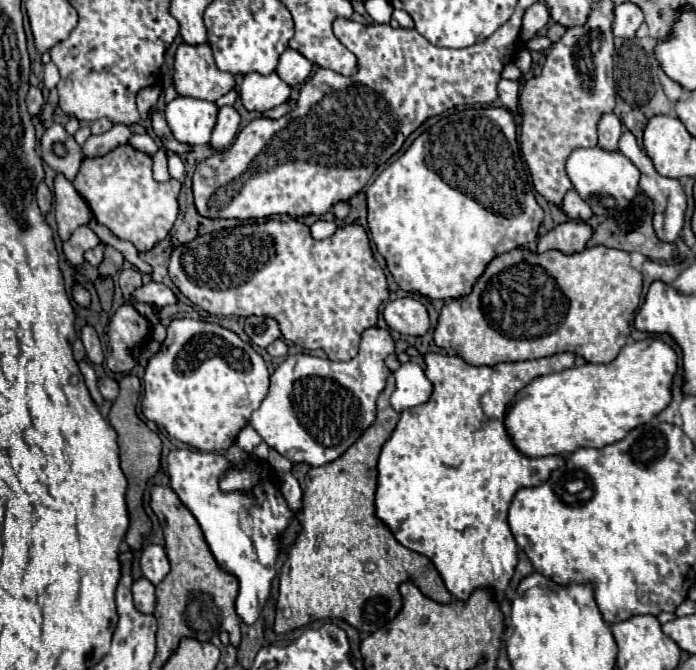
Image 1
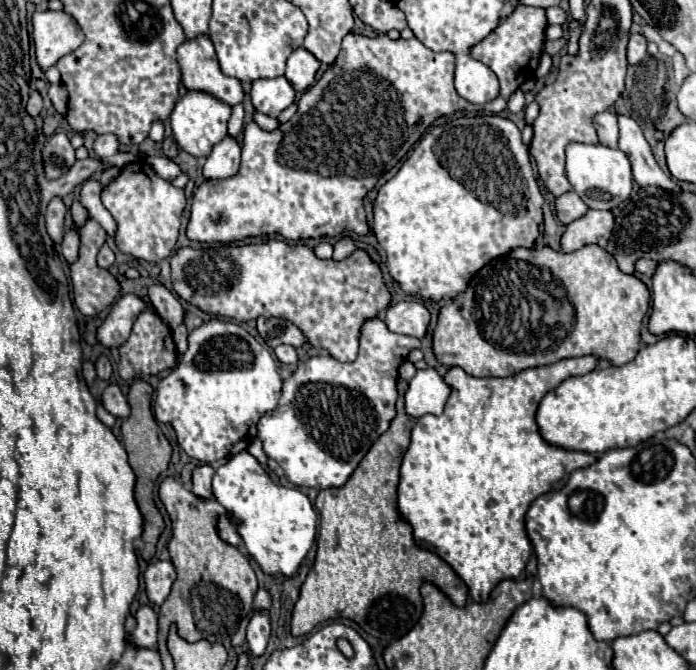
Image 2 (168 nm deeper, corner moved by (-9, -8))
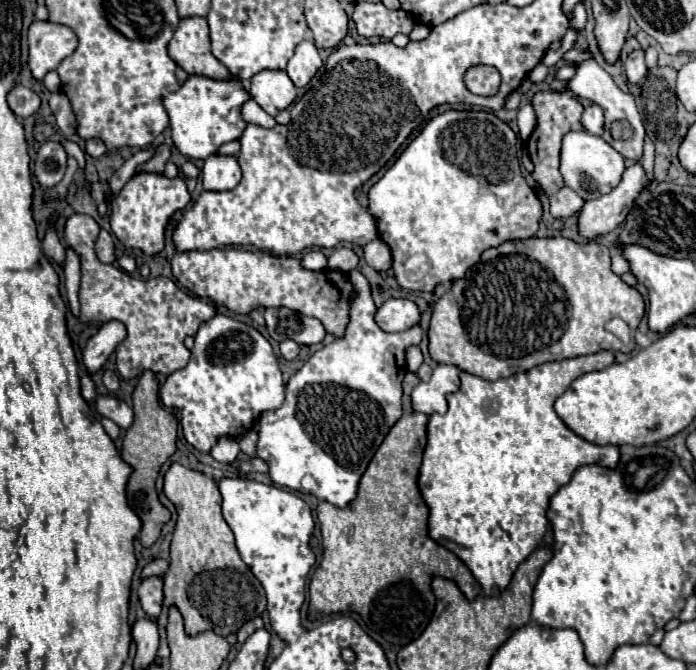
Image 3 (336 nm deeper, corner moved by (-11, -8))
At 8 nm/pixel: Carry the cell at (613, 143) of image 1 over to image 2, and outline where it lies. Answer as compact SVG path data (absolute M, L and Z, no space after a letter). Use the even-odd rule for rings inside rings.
M612 110L596 114L594 116L594 128L598 132L598 140L604 146L610 146L610 148L618 146L618 124L614 120L614 112Z

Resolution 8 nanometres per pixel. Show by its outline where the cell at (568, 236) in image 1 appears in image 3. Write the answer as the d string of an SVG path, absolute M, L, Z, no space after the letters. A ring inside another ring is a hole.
M640 162L626 168L622 182L606 196L590 200L582 206L578 216L578 234L586 240L596 240L614 228L618 228L628 210L634 204L634 198L646 186L646 172Z

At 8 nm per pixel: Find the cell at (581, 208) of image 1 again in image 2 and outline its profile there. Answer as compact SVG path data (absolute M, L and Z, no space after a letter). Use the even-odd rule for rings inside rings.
M564 192L562 196L556 198L556 218L562 224L570 224L572 220L576 220L578 216L582 216L582 212L586 212L588 206L582 202L582 198L576 192Z

